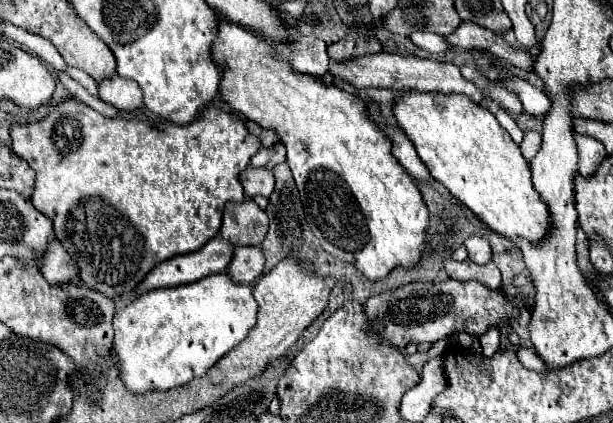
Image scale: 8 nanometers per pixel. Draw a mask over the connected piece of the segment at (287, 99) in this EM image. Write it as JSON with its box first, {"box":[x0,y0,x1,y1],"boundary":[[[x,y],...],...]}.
{"box":[214,20,428,282],"boundary":[[[220,20],[214,58],[224,66],[220,80],[222,102],[258,126],[276,132],[284,142],[306,220],[326,252],[354,264],[368,280],[376,282],[384,280],[398,266],[406,270],[416,268],[424,250],[428,208],[414,178],[390,154],[390,140],[366,118],[360,98],[338,86],[324,86],[316,76],[292,70],[290,64],[274,60],[270,52],[272,46],[266,40],[252,36],[252,32],[238,24]]]}

